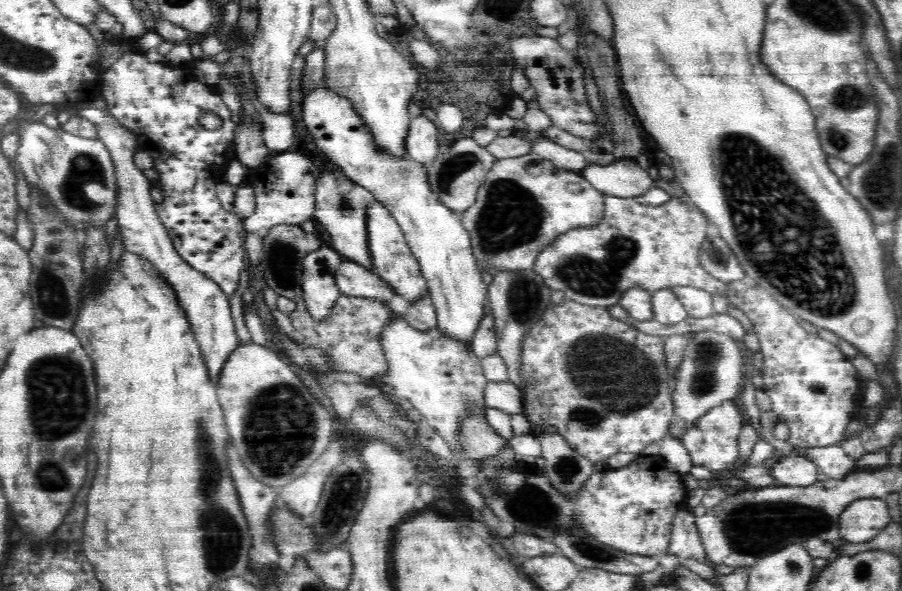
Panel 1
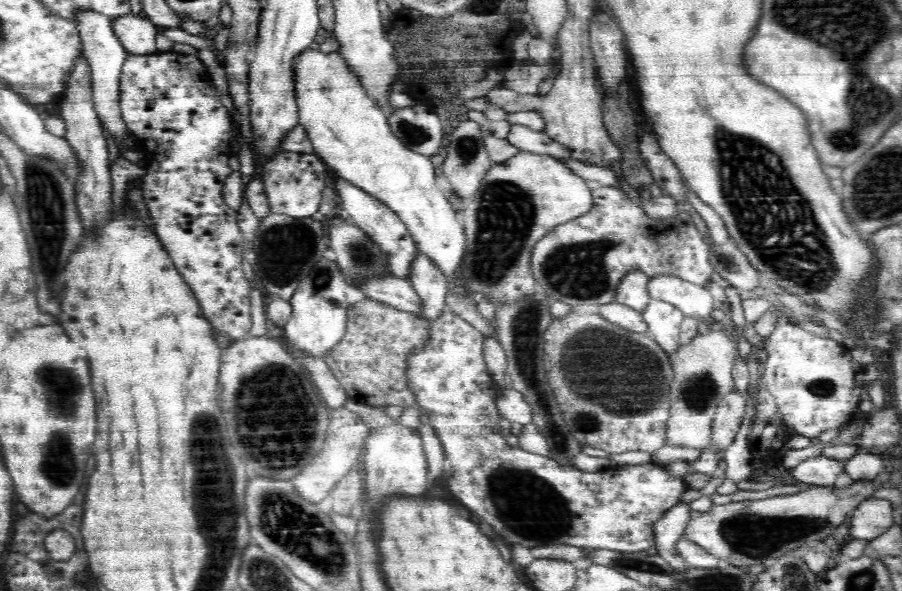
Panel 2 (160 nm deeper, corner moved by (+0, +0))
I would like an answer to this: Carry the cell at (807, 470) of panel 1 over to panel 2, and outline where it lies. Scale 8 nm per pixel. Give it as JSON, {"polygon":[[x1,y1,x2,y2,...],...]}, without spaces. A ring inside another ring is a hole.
{"polygon":[[824,455,803,459,793,469,788,469,792,482,812,486,834,486,838,474,845,468,845,461]]}

